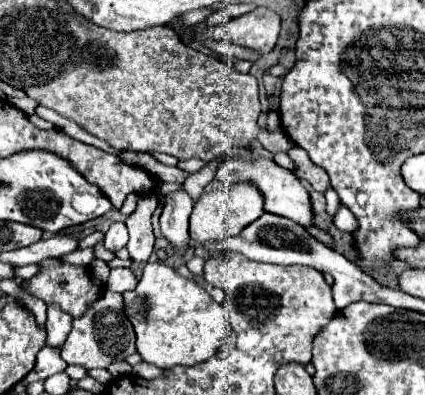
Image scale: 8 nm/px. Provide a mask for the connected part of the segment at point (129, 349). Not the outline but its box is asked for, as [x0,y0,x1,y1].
[62,290,136,368]

